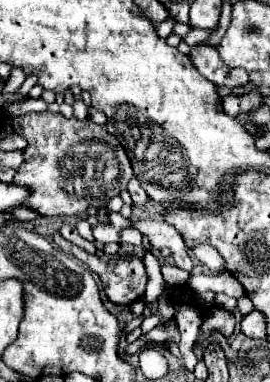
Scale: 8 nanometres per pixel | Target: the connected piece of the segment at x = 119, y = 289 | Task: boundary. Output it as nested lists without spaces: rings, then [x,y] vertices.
[[[59,233],[53,239],[63,251],[75,255],[85,265],[89,265],[91,271],[99,273],[99,277],[105,285],[105,293],[113,303],[127,305],[127,303],[137,301],[141,297],[141,293],[145,293],[147,273],[145,273],[145,267],[143,267],[141,259],[137,259],[137,257],[131,257],[131,259],[119,257],[119,259],[111,259],[109,263],[103,263],[97,255],[85,253],[75,243],[63,239]]]

